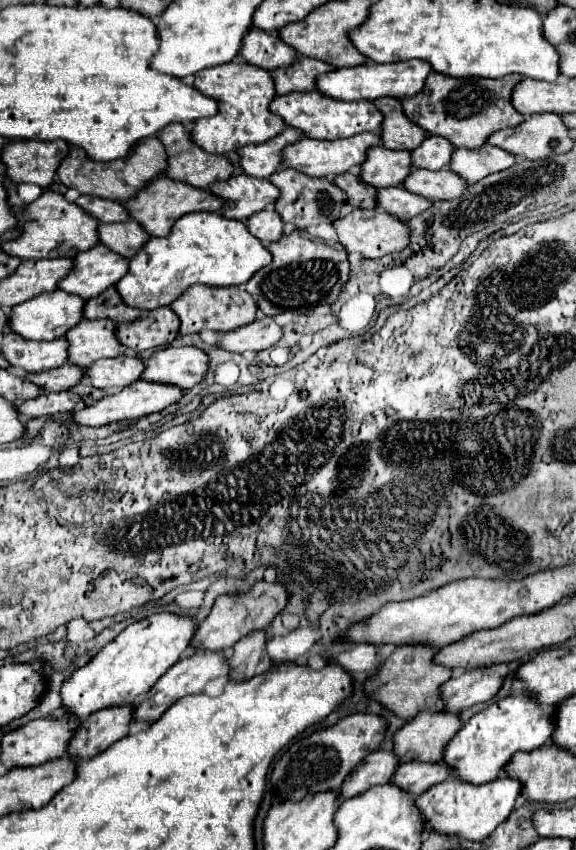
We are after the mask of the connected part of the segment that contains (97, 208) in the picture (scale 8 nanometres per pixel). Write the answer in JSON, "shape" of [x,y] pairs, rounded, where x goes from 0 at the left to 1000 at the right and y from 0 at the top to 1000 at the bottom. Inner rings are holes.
{"shape":[[[139,231],[132,235],[142,245],[149,245],[170,261],[219,261],[226,259],[226,249],[215,245],[215,240],[201,235],[184,235],[184,233],[163,233],[163,231]]]}

